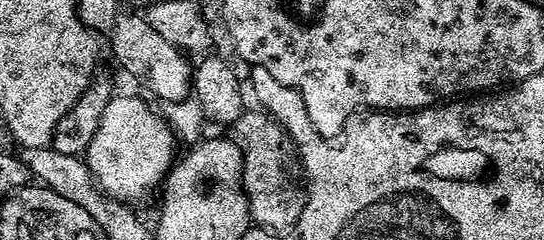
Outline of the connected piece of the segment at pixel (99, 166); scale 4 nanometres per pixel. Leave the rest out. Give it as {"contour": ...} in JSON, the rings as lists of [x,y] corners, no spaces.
{"contour":[[[113,95],[111,102],[106,106],[102,118],[98,122],[98,130],[90,138],[86,153],[86,163],[92,171],[92,176],[107,196],[123,202],[140,200],[147,192],[155,193],[161,187],[162,181],[168,175],[174,161],[177,159],[176,146],[178,140],[165,117],[156,113],[144,100],[136,96]]]}

